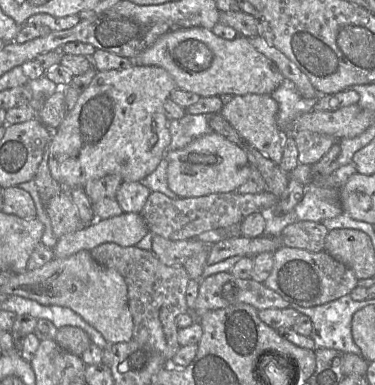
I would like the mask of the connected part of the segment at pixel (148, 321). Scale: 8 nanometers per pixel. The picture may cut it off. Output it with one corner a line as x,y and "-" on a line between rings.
103,243
94,249
90,251
91,256
93,259
99,263
102,266
115,269
124,279
126,285
127,285
127,292
128,292
128,308
130,310
130,313
132,315
133,320
133,331
132,331
132,339
143,344
147,344
157,351
161,352
164,357
169,362
169,366
171,366
170,361
172,360
173,356
177,352
177,350
180,348
179,342
178,342
178,330
179,328
176,325
176,317
180,314
189,312
189,308
186,303
185,293
187,289
188,282
190,280
190,277
187,273
187,271
183,267
173,267
173,266
167,266
161,263
158,258
155,256
155,254
152,251
142,250
138,249
136,246
130,246
130,247
121,247
118,246
115,243

